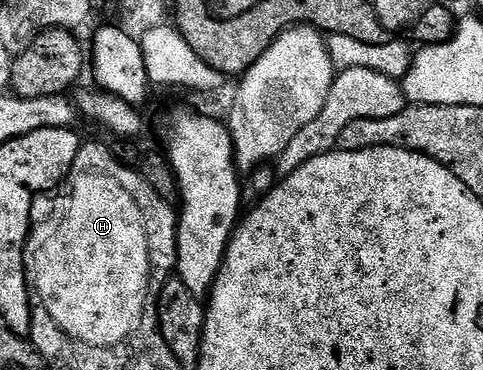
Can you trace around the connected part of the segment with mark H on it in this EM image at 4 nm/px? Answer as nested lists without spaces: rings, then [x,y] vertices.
[[[85,170],[85,172],[78,173],[77,176],[75,174],[69,175],[59,185],[58,190],[41,192],[40,195],[32,199],[32,223],[28,230],[28,245],[24,247],[24,261],[28,271],[28,282],[38,304],[49,312],[55,327],[63,331],[77,345],[92,348],[95,344],[120,343],[135,331],[142,317],[143,292],[150,287],[150,269],[153,267],[154,260],[146,242],[142,214],[138,210],[134,198],[130,198],[130,194],[126,194],[126,190],[122,190],[122,186],[118,186],[118,182],[114,182],[112,176],[104,176],[101,172]]]

